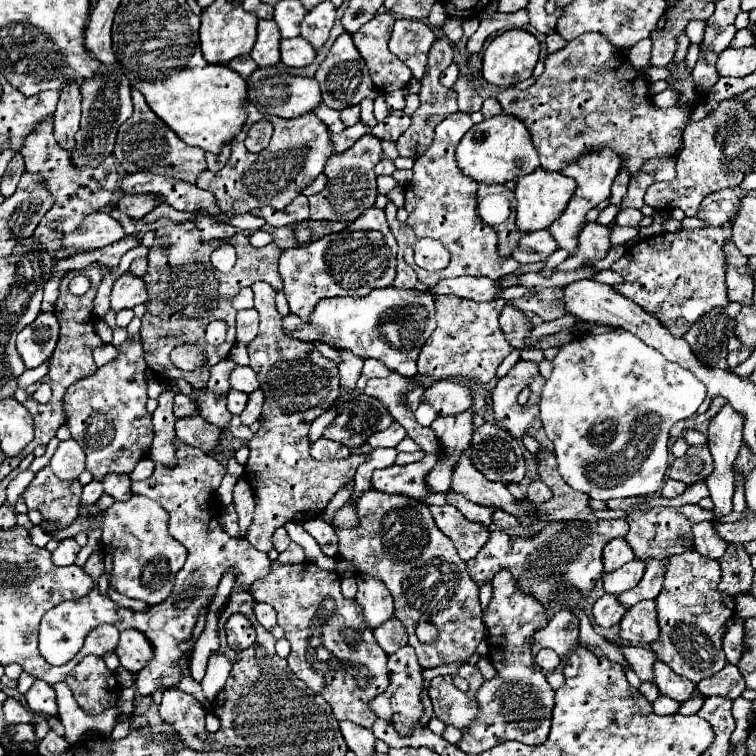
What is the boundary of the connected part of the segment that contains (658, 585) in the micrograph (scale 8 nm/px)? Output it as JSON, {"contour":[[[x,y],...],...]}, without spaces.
{"contour":[[[644,559],[644,563],[646,563],[646,571],[644,571],[644,577],[640,579],[640,583],[634,589],[628,589],[618,595],[618,599],[624,607],[632,607],[644,599],[656,599],[656,595],[662,589],[668,559]]]}

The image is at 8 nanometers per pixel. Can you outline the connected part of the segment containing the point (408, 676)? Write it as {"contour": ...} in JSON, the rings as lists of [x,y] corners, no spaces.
{"contour":[[[410,645],[400,647],[392,657],[388,657],[388,675],[390,675],[390,685],[386,687],[384,695],[376,695],[376,699],[372,699],[370,711],[376,713],[380,719],[392,719],[392,725],[396,727],[396,731],[400,731],[400,735],[408,735],[408,731],[412,731],[412,727],[424,727],[422,725],[422,715],[424,715],[424,705],[422,705],[422,691],[430,687],[430,683],[424,681],[422,677],[424,669],[420,667],[416,653],[412,651]]]}

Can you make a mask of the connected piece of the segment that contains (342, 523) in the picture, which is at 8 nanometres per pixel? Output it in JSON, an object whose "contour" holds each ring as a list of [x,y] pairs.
{"contour":[[[350,499],[350,501],[334,515],[332,525],[336,525],[336,527],[354,527],[354,525],[356,525],[356,513],[354,513],[352,505],[354,505],[354,501]]]}

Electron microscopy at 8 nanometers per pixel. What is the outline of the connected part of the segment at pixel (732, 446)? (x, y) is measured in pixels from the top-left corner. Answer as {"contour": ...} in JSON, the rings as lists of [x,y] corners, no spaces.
{"contour":[[[724,405],[718,415],[710,421],[708,427],[708,449],[712,453],[714,459],[714,471],[712,475],[708,475],[706,485],[710,491],[710,499],[714,501],[714,515],[716,519],[728,515],[732,511],[732,495],[734,495],[734,461],[736,455],[742,447],[742,415],[736,415],[736,411],[732,411],[732,407]]]}

